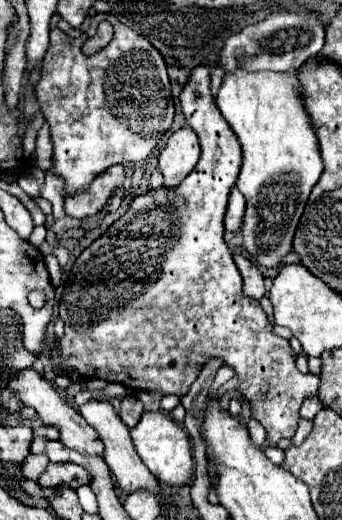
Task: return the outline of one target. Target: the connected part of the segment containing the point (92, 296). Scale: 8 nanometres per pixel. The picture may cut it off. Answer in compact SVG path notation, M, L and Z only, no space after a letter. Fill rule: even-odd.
M198 66L198 70L190 74L190 82L186 82L180 94L180 106L188 126L192 126L200 138L202 156L196 168L178 188L168 190L162 186L136 196L126 214L78 256L72 272L76 272L80 280L64 286L60 318L66 324L66 334L60 340L60 354L52 352L52 360L54 364L68 364L86 378L120 382L136 390L160 390L164 394L184 396L204 364L210 358L220 358L222 364L234 368L240 380L236 390L250 402L252 418L264 426L266 440L276 444L280 438L294 436L300 420L298 410L304 398L318 392L320 378L302 374L296 368L290 342L272 332L274 324L268 320L260 302L244 296L242 276L224 242L226 202L242 166L242 148L230 124L218 114L218 106L210 92L210 66ZM262 382L268 384L268 394L260 392Z

